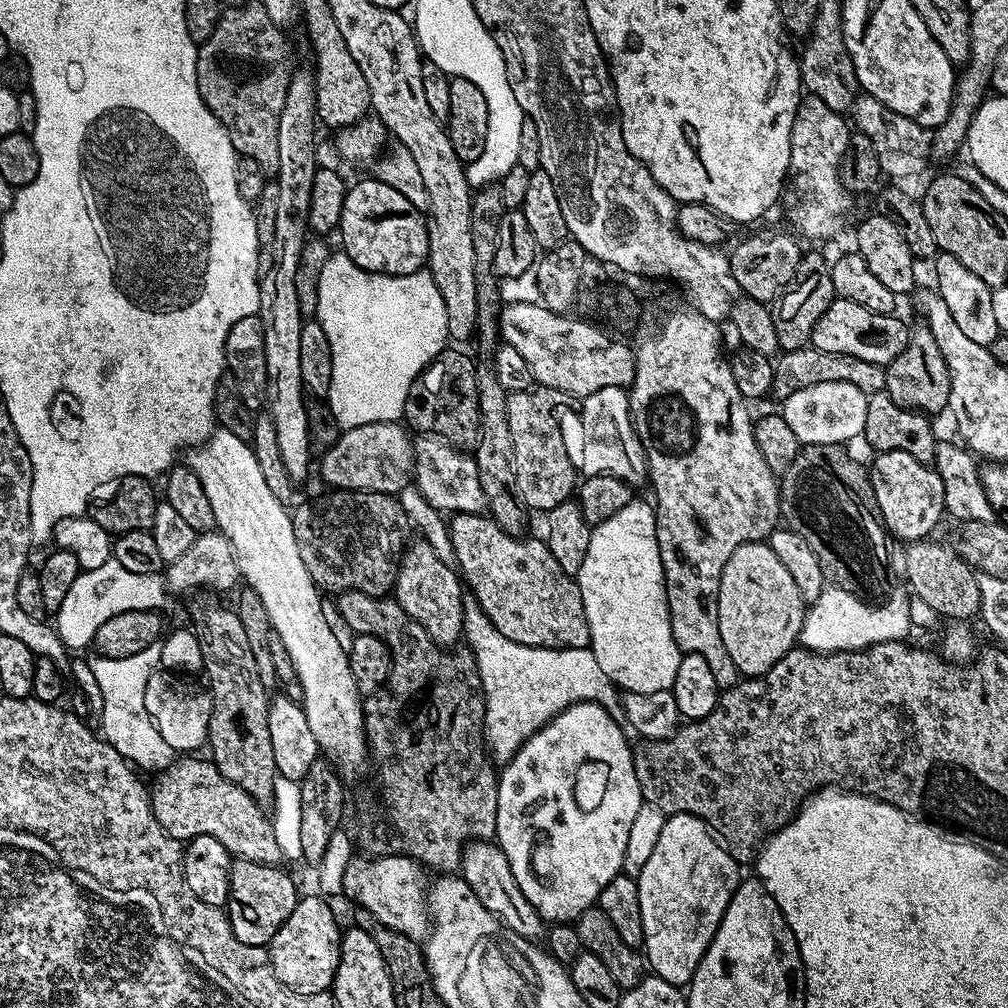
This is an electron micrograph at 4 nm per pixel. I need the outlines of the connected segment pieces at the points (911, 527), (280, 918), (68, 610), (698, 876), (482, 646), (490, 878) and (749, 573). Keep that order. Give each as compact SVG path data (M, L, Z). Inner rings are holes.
M878 452L871 457L870 481L874 492L874 500L878 509L878 515L887 531L892 532L903 542L920 542L936 528L940 516L945 515L944 510L944 483L935 467L918 462L918 458L910 458L905 452Z
M236 860L230 874L230 894L226 911L228 921L234 930L234 938L238 942L246 942L246 946L267 946L274 934L290 918L298 899L296 884L279 867L271 864L259 864L249 860Z
M115 563L103 564L98 570L81 571L73 592L66 594L62 606L54 614L54 627L64 643L65 649L84 648L93 643L102 622L110 622L114 614L130 610L164 610L170 593L165 577L160 574L130 574L119 572ZM120 580L120 592L116 592L116 583Z
M674 814L663 822L665 824L661 826L640 873L634 876L638 886L638 906L642 906L642 952L647 967L655 976L677 986L687 986L722 922L722 914L726 914L726 906L730 906L730 898L740 885L742 868L708 825L694 814Z
M471 598L465 599L464 602L464 636L466 637L467 647L472 653L472 657L476 660L478 666L478 674L482 682L482 690L484 691L484 742L488 750L488 755L497 765L503 766L509 760L514 758L514 754L520 751L523 744L527 744L528 739L536 734L539 728L545 728L546 725L560 712L567 712L570 706L575 704L596 704L602 706L605 712L609 712L612 716L619 717L622 712L622 696L615 684L610 678L606 678L602 666L598 666L598 658L594 658L591 647L586 648L535 648L534 646L522 646L522 642L510 642L510 638L506 638L506 634L498 634L498 630L494 626L494 622L490 622L490 618L486 618L486 614L480 608L480 603Z
M491 839L474 840L465 844L464 853L460 856L458 872L468 883L470 890L474 890L478 902L482 902L482 906L486 906L486 910L490 910L490 914L498 917L511 932L525 936L530 941L545 935L545 921L540 919L534 906L526 902L526 894L522 894L518 882L514 882L514 870L510 870L510 862L499 844Z
M768 542L740 544L738 550L730 554L718 590L718 630L722 634L722 646L726 646L726 654L730 654L741 677L765 676L790 649L797 647L805 611L806 603L799 596L790 571L779 561Z

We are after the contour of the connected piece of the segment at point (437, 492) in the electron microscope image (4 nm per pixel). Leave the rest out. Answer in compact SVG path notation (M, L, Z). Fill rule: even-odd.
M424 438L414 448L414 487L441 514L457 512L483 513L486 499L475 459L467 451L452 447L447 440Z

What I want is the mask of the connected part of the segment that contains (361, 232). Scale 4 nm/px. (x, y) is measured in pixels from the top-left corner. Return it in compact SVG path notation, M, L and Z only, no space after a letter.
M371 182L372 184L351 185L344 194L344 218L342 233L344 245L342 251L351 256L354 263L359 264L368 272L409 273L418 272L426 264L426 220L423 215L416 216L415 207L400 192L392 191L388 184Z

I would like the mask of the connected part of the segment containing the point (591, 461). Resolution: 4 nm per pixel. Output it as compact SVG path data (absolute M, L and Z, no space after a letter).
M606 386L602 390L594 390L594 394L583 397L580 408L580 420L561 419L560 429L566 442L566 454L570 454L570 462L581 477L597 476L605 472L619 480L625 480L629 486L637 486L649 479L648 459L644 456L644 447L636 437L636 429L632 426L630 415L630 396L624 388Z

